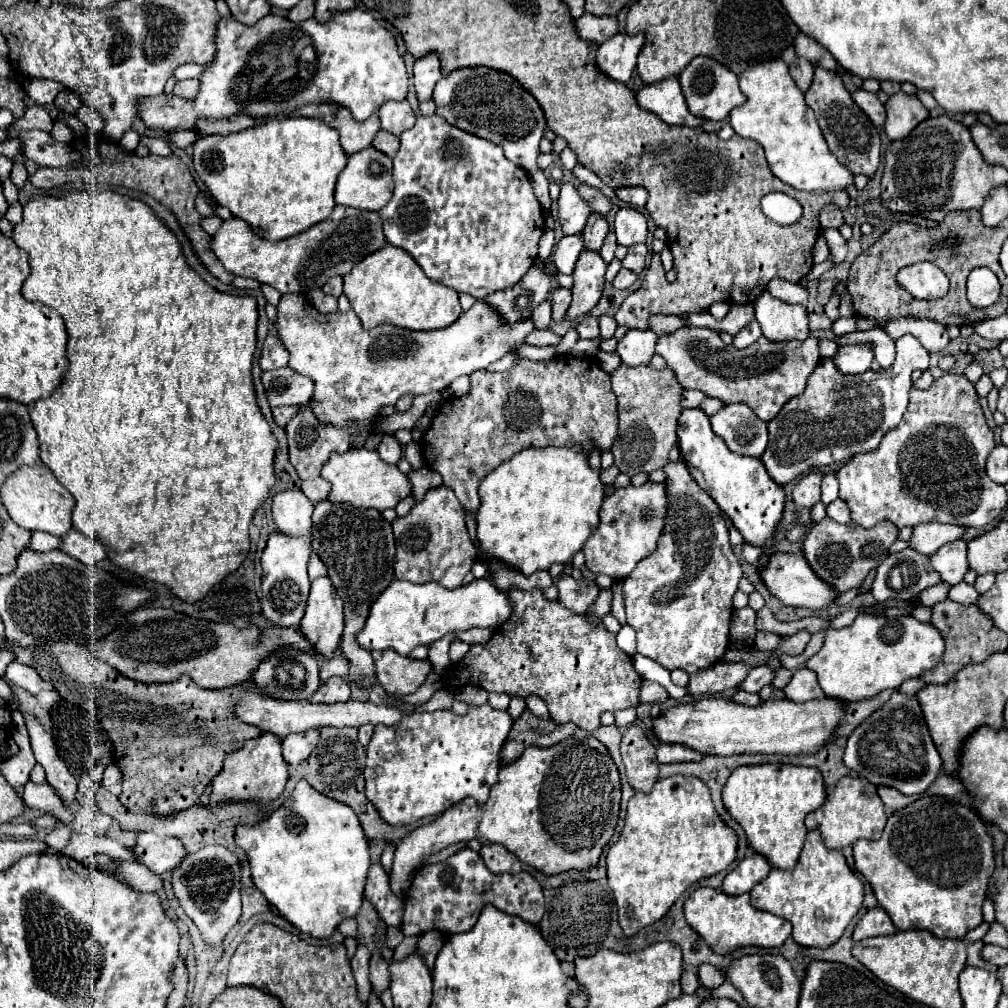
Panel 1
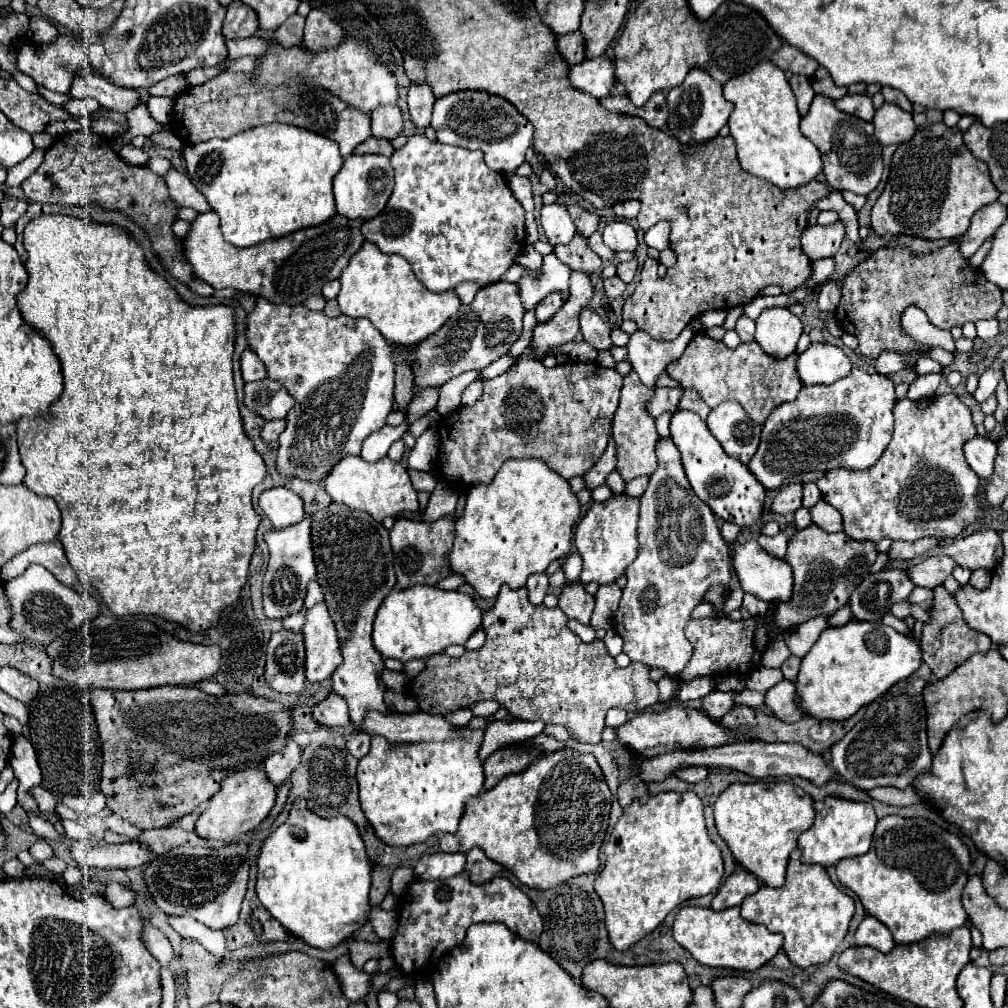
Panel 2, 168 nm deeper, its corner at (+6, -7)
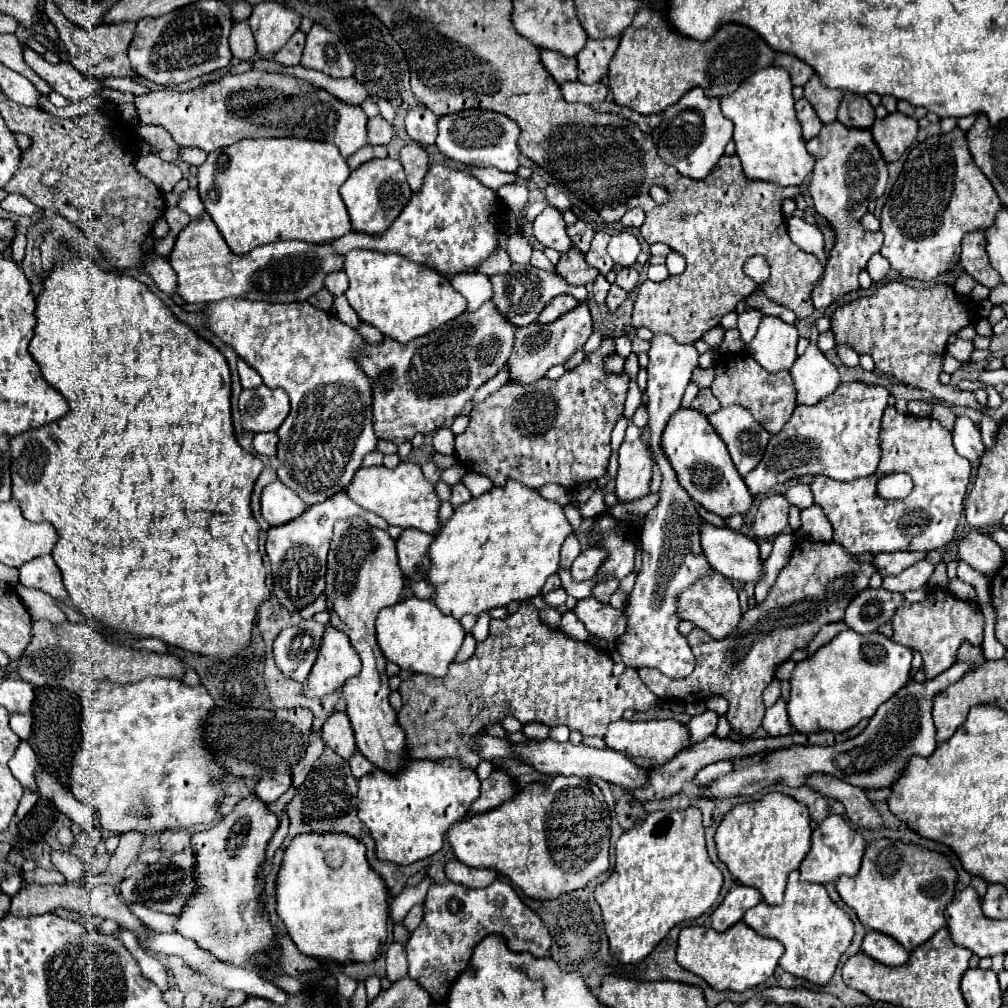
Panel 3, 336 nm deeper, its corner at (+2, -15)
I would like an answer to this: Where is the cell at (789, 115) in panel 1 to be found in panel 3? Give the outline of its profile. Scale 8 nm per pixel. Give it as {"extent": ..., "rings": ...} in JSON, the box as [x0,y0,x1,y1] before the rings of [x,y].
{"extent":[720,67,814,185],"rings":[[[766,67],[750,75],[734,93],[720,99],[724,115],[734,123],[736,155],[742,161],[744,175],[752,181],[770,181],[778,185],[802,185],[814,167],[812,155],[800,137],[800,123],[794,113],[790,75],[780,67]]]}

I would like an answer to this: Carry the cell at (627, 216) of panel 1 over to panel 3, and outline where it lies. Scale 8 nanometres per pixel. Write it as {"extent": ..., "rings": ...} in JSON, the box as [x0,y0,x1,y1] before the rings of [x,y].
{"extent":[608,231,640,267],"rings":[[[622,231],[622,233],[612,235],[612,239],[608,243],[608,253],[616,265],[632,267],[636,263],[638,253],[640,253],[640,243],[632,233]]]}

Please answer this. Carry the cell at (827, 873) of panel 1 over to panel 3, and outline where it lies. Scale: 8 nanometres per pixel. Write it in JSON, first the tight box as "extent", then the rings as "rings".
{"extent":[744,871,854,985],"rings":[[[792,871],[788,877],[782,905],[768,905],[762,901],[744,913],[744,923],[758,935],[774,937],[784,945],[786,951],[780,959],[780,967],[784,971],[816,985],[826,985],[832,979],[840,955],[848,949],[854,935],[852,919],[834,905],[826,887],[802,883],[798,879],[798,871]]]}

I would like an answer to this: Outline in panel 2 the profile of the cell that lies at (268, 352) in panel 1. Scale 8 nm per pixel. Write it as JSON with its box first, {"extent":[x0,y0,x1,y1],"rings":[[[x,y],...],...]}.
{"extent":[242,349,266,383],"rings":[[[250,349],[242,353],[242,377],[246,383],[266,377],[266,365]]]}

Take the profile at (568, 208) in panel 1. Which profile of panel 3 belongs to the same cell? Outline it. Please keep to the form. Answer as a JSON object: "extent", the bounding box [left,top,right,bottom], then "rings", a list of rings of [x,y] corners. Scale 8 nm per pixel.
{"extent":[532,205,572,253],"rings":[[[548,205],[532,223],[534,227],[534,237],[540,241],[544,247],[556,249],[558,253],[566,253],[572,247],[570,237],[566,235],[566,223],[562,219],[562,213]]]}

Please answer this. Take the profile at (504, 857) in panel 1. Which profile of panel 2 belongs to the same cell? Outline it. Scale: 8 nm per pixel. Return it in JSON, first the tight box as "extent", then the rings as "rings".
{"extent":[464,847,502,883],"rings":[[[474,847],[474,849],[468,851],[468,859],[466,859],[464,869],[470,873],[472,883],[486,883],[486,881],[490,881],[490,879],[500,875],[502,865],[494,863],[492,859],[488,859],[486,853],[480,847]]]}

